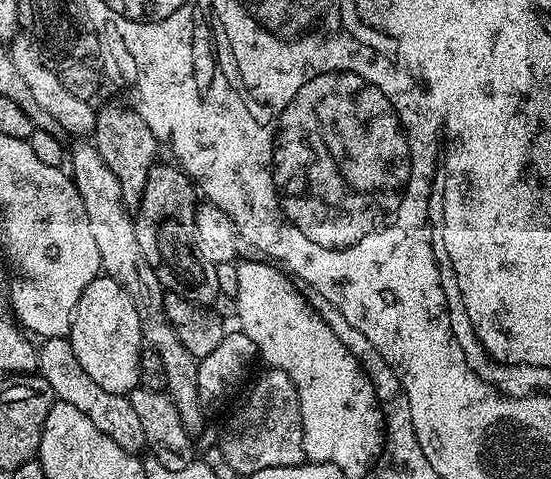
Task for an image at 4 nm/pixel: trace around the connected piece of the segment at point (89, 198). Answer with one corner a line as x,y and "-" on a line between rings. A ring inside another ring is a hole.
74,139
71,142
68,145
68,165
72,170
74,186
88,215
88,227
92,227
92,239
96,239
96,247
100,251
102,273
120,283
124,291
128,291
128,299
132,299
132,307
136,307
136,315
140,315
143,342
149,349
156,351
160,359
164,359
164,372
168,374
165,392
176,403
176,411
180,411
180,423
184,423
184,427
192,435
198,435
206,425
206,419
202,415
204,406
196,387
198,361
190,354
188,347
180,343
176,331
172,331
172,323
168,323
168,315
164,311
167,290
162,288
148,259
144,259
144,251
140,251
134,219
131,210
122,202
122,192
116,175
112,175
112,171
104,163
93,140

